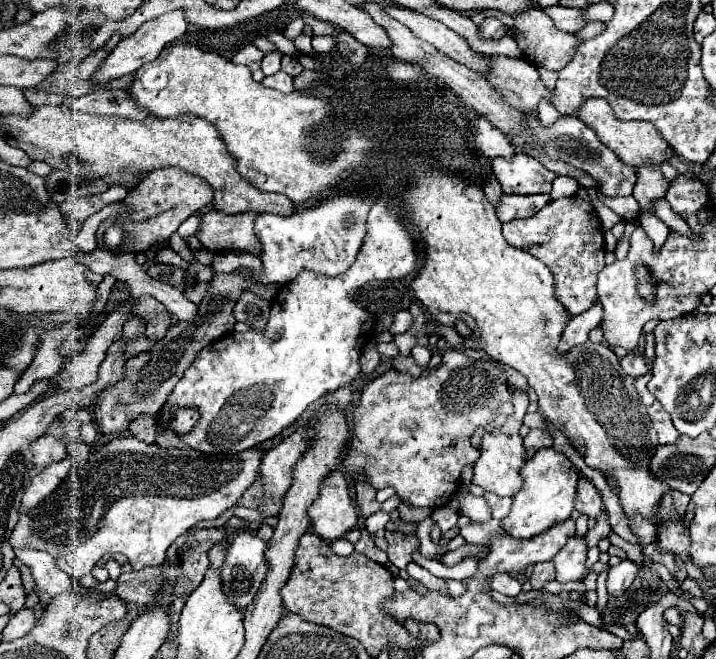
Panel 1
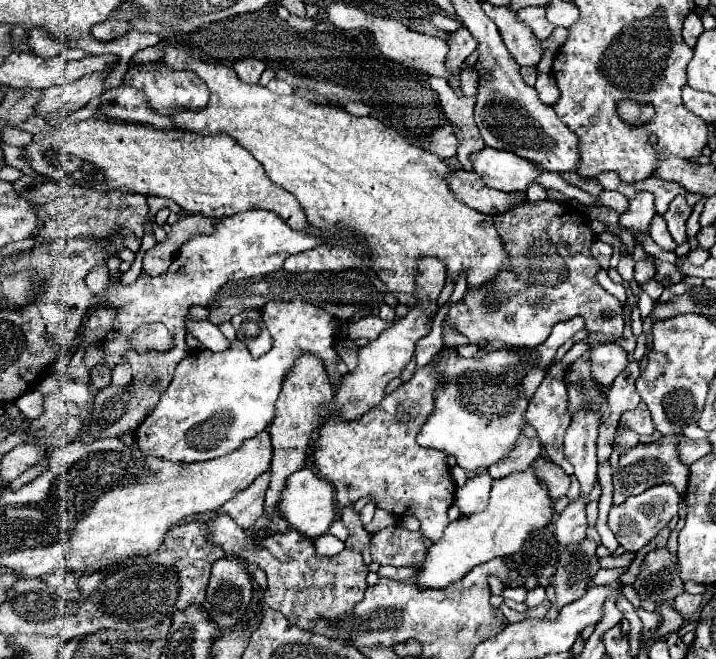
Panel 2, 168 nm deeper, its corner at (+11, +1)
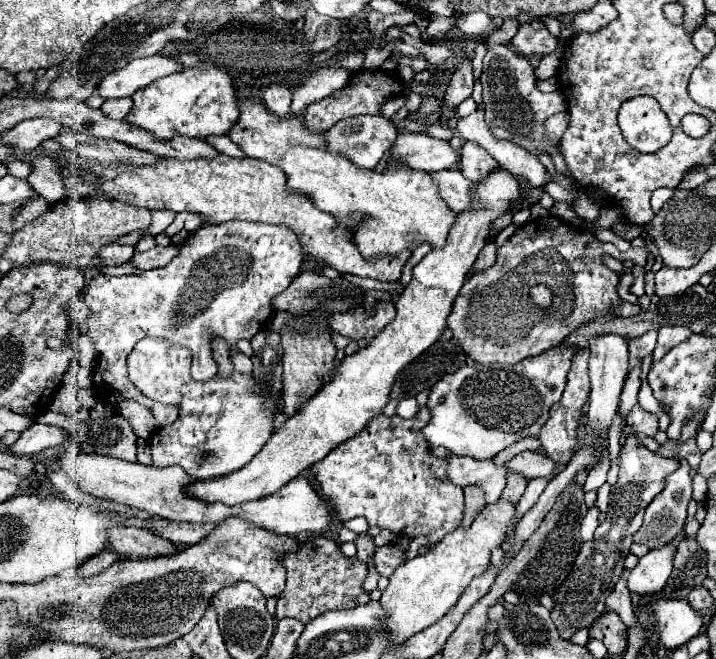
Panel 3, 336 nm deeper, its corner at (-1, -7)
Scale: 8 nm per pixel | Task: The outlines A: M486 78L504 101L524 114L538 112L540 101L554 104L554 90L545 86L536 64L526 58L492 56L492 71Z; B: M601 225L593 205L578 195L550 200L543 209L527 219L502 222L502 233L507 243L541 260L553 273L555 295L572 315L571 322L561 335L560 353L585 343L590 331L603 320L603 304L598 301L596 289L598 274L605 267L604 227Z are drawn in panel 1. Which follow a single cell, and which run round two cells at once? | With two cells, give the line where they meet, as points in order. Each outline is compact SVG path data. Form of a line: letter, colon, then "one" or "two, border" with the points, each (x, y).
A: one
B: two, border (597, 300), (583, 312), (572, 316)

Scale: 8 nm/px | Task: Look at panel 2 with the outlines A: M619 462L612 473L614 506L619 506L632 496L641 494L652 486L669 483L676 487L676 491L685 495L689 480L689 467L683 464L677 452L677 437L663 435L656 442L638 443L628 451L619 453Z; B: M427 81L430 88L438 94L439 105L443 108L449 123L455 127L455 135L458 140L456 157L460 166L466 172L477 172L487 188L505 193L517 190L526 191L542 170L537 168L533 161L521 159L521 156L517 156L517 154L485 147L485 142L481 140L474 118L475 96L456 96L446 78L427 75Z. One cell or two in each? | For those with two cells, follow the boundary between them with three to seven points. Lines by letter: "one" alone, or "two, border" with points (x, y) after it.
A: one
B: two, border (484, 148), (474, 151), (468, 157), (473, 170)

